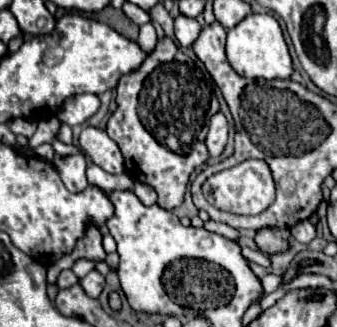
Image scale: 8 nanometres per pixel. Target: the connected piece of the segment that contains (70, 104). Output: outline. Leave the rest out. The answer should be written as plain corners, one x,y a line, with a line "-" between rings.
79,94
65,100
61,110
57,112
57,118
63,124
83,124
87,118
91,118
99,110
101,102
95,94

